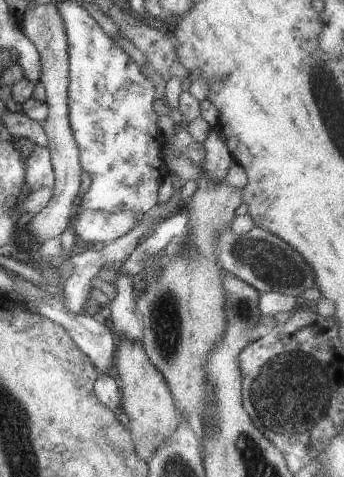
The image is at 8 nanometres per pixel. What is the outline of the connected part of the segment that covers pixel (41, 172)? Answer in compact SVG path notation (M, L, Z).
M34 145L25 160L23 181L31 192L39 188L51 188L54 184L50 151L45 146Z

